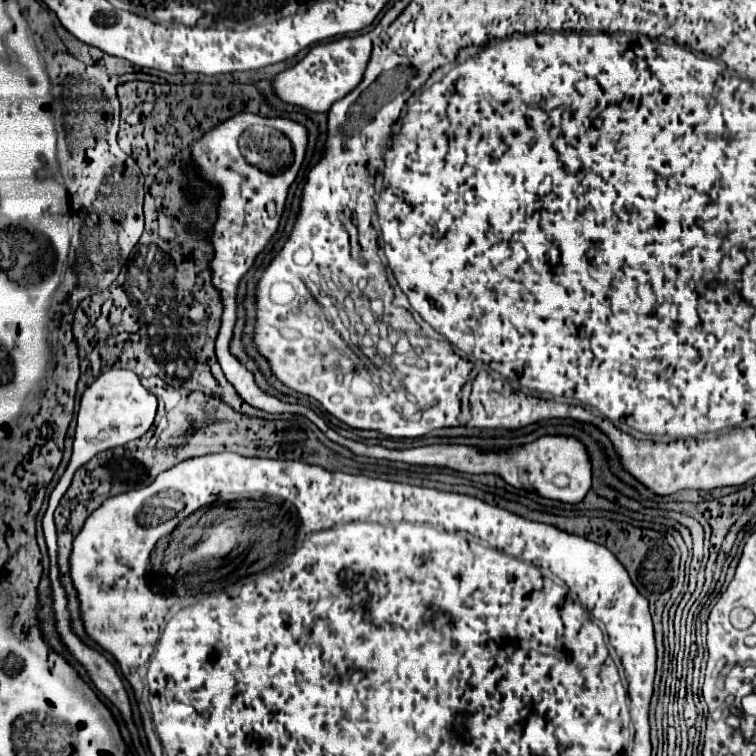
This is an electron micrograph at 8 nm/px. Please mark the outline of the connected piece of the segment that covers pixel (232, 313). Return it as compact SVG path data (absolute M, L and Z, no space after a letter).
M223 310L223 322L221 322L221 330L219 330L217 346L215 346L219 364L221 364L227 380L235 386L235 390L239 392L239 396L245 402L249 402L251 406L255 406L255 408L261 408L261 410L271 412L271 414L283 414L283 412L303 414L305 406L281 402L279 398L275 398L269 392L265 392L263 388L259 388L257 382L255 382L253 372L247 370L245 364L231 354L229 346L231 346L231 338L233 338L235 318L237 318L237 310Z

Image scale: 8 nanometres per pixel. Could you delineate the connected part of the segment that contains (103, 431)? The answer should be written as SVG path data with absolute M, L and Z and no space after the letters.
M109 370L109 372L101 374L83 392L79 414L77 414L77 432L75 432L75 442L73 442L73 456L71 456L71 462L69 462L65 474L61 476L55 490L51 492L51 514L57 508L59 500L63 498L65 490L69 488L75 470L79 466L83 466L85 462L89 462L99 452L115 448L115 446L123 446L123 444L143 436L153 424L155 410L157 410L157 398L143 388L143 384L139 382L135 372L131 372L131 370Z

